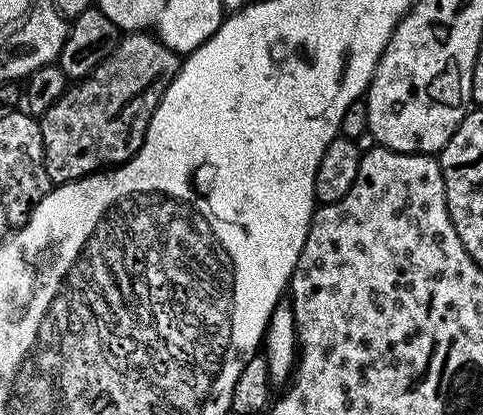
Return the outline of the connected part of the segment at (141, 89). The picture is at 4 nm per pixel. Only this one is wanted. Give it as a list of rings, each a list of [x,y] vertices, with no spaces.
[[[125,33],[120,43],[110,52],[110,56],[106,56],[106,60],[102,60],[102,64],[98,64],[98,68],[94,68],[92,74],[79,79],[45,114],[39,115],[44,163],[49,183],[77,182],[78,179],[86,178],[90,174],[123,166],[129,162],[142,148],[150,120],[166,88],[170,88],[174,76],[179,72],[181,61],[181,55],[151,33]]]

